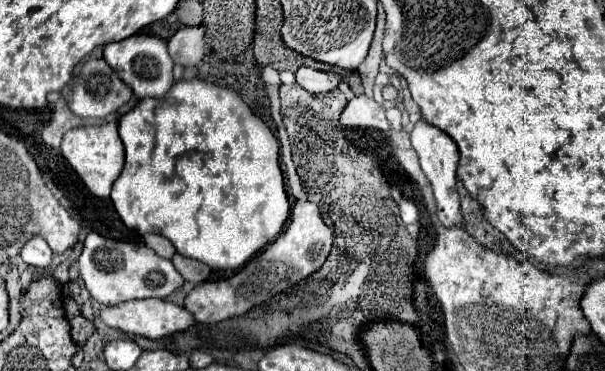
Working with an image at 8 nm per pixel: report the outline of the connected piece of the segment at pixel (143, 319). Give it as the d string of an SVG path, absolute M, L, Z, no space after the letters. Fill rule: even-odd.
M135 299L135 301L121 303L121 305L105 307L99 313L99 317L105 325L109 325L113 329L119 329L119 331L131 333L131 335L139 335L139 337L147 337L147 339L161 339L161 337L169 337L175 333L183 333L195 325L195 319L191 317L191 313L185 307L179 307L165 299Z

